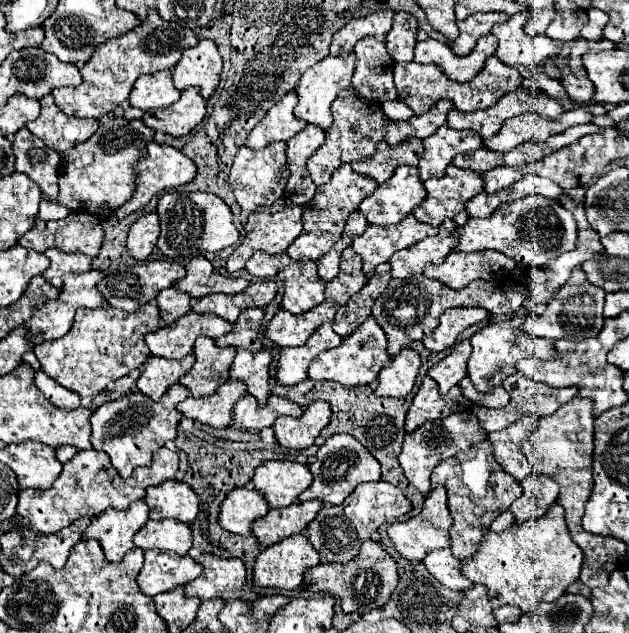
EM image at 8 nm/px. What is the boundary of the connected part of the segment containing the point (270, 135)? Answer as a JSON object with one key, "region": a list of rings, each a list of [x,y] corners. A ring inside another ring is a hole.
{"region":[[[290,90],[286,96],[282,96],[268,114],[258,122],[258,126],[248,134],[246,146],[258,150],[264,148],[270,142],[276,140],[290,140],[294,134],[298,134],[306,122],[298,120],[292,110],[296,106],[296,92]]]}

